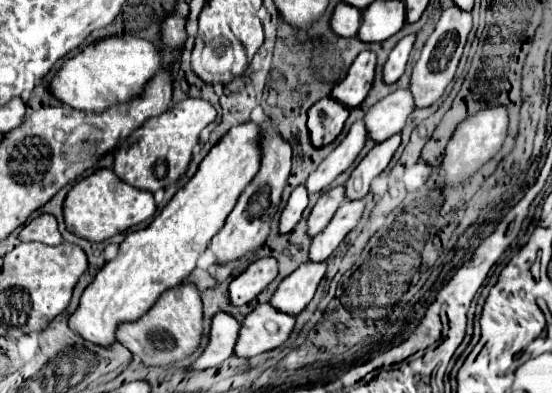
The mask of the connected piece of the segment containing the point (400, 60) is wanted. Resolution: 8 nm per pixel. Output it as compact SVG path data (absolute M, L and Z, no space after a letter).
M408 35L402 41L398 41L398 45L392 49L392 53L388 55L386 65L384 65L384 75L382 75L384 83L388 83L388 85L396 83L402 77L406 61L408 61L408 55L410 55L412 45L414 45L414 39L416 39L414 35Z

